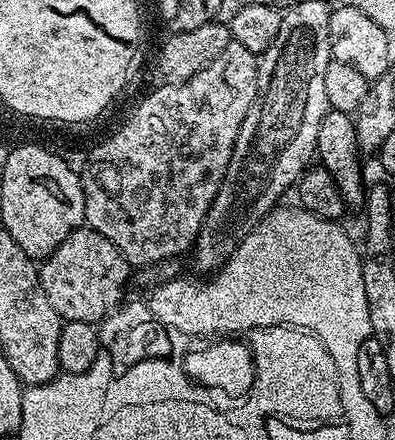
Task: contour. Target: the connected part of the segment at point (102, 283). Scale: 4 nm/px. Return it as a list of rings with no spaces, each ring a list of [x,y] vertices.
[[[80,227],[71,233],[50,255],[42,258],[38,266],[39,282],[53,303],[53,311],[64,321],[98,323],[124,300],[129,262],[122,251],[113,247],[105,235],[90,227]]]

